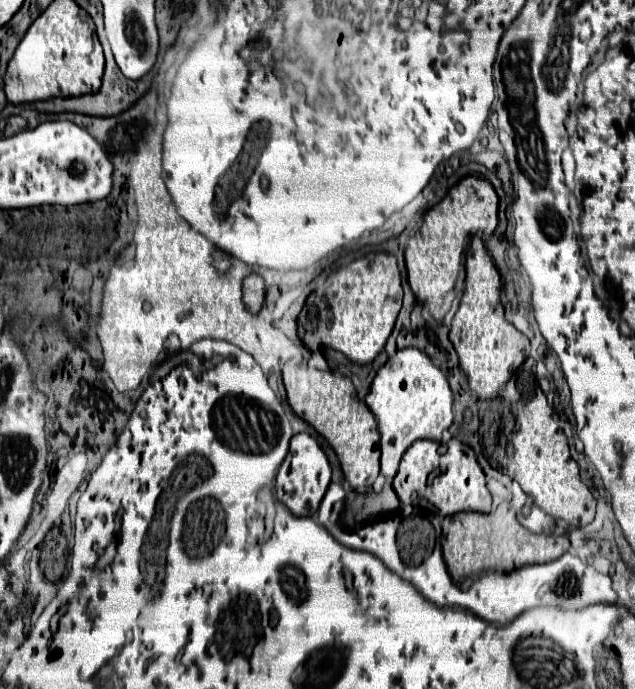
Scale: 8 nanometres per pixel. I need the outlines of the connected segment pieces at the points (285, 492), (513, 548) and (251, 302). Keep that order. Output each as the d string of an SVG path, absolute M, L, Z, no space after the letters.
M301 432L291 438L289 452L279 466L277 478L275 478L275 494L281 504L285 504L295 516L311 516L317 512L321 498L331 482L331 466L327 462L327 456L319 448L317 440L309 434Z
M497 508L491 514L479 512L463 512L453 514L443 520L441 532L441 546L447 570L455 582L465 576L481 574L487 570L493 572L513 572L525 564L541 564L557 560L569 548L569 540L565 536L547 536L547 534L533 534L523 528L515 514L505 508Z
M251 274L245 278L245 302L251 312L257 312L263 304L263 278L257 274Z

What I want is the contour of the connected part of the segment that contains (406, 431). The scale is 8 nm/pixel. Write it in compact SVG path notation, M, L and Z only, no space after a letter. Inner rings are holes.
M417 348L399 350L391 356L377 372L365 404L375 414L381 434L381 474L391 480L397 472L403 452L415 440L435 440L441 442L443 430L451 426L453 394L443 372Z

